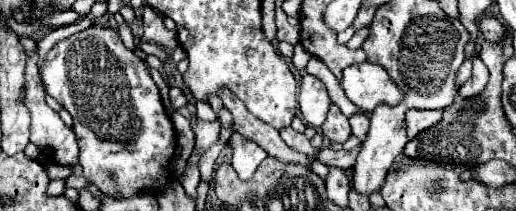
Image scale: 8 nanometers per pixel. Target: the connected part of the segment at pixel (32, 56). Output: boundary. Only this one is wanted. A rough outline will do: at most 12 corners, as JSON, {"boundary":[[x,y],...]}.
{"boundary":[[38,50],[26,54],[24,96],[30,142],[78,166],[76,136],[46,104]]}

